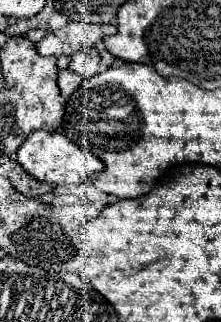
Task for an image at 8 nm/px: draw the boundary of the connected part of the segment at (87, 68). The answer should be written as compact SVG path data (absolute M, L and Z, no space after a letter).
M90 47L90 49L78 51L76 55L72 55L70 69L76 71L76 73L80 75L80 79L90 79L90 77L94 77L96 73L100 73L100 69L102 69L102 59L100 59L98 49L96 49L96 47Z

